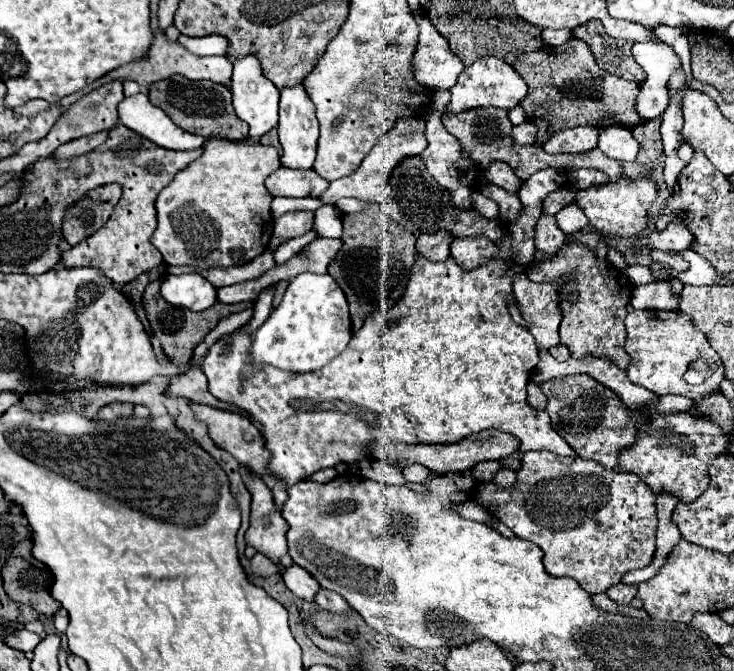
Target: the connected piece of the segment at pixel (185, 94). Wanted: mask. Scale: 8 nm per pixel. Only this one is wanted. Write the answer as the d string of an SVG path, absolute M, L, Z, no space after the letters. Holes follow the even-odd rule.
M173 76L169 80L161 80L155 82L149 88L149 100L153 106L161 108L179 128L183 128L189 134L197 134L197 136L215 136L215 138L225 138L225 140L247 140L249 138L249 130L247 124L243 120L237 118L233 104L221 104L221 100L227 98L229 92L225 86L209 82L209 80L187 80L183 76ZM209 94L211 94L211 102L209 102Z

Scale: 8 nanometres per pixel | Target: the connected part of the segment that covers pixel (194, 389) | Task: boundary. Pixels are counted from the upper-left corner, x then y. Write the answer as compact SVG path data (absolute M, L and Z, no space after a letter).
M193 366L191 370L187 370L185 374L179 374L179 376L173 376L167 384L167 390L165 390L167 396L181 396L181 398L187 398L195 404L207 404L207 406L213 406L213 408L221 408L221 410L231 410L231 412L237 412L237 414L243 414L243 416L249 416L247 412L235 408L235 406L229 406L221 400L217 400L215 396L209 394L207 390L207 378L205 374L201 372L201 368Z

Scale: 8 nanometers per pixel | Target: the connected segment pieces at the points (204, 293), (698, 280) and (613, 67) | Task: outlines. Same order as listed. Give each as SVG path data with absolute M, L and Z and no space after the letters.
M167 274L167 280L161 286L161 294L172 305L191 311L200 311L200 307L210 307L211 300L215 300L213 284L199 274Z
M683 250L681 254L691 268L687 272L675 274L675 278L683 284L683 286L703 286L703 284L715 284L715 272L711 268L709 262L705 262L705 258L701 258L699 254L691 252L691 250Z
M591 20L589 24L583 24L581 28L573 30L573 36L581 38L591 48L597 66L605 72L623 80L639 84L645 82L645 72L639 64L635 64L631 54L633 42L611 38L599 20Z

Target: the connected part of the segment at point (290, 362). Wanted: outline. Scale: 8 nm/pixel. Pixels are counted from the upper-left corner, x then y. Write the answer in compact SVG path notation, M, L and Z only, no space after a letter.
M301 274L291 280L281 304L255 332L251 360L287 372L313 372L341 354L351 340L351 320L345 294L329 274Z

